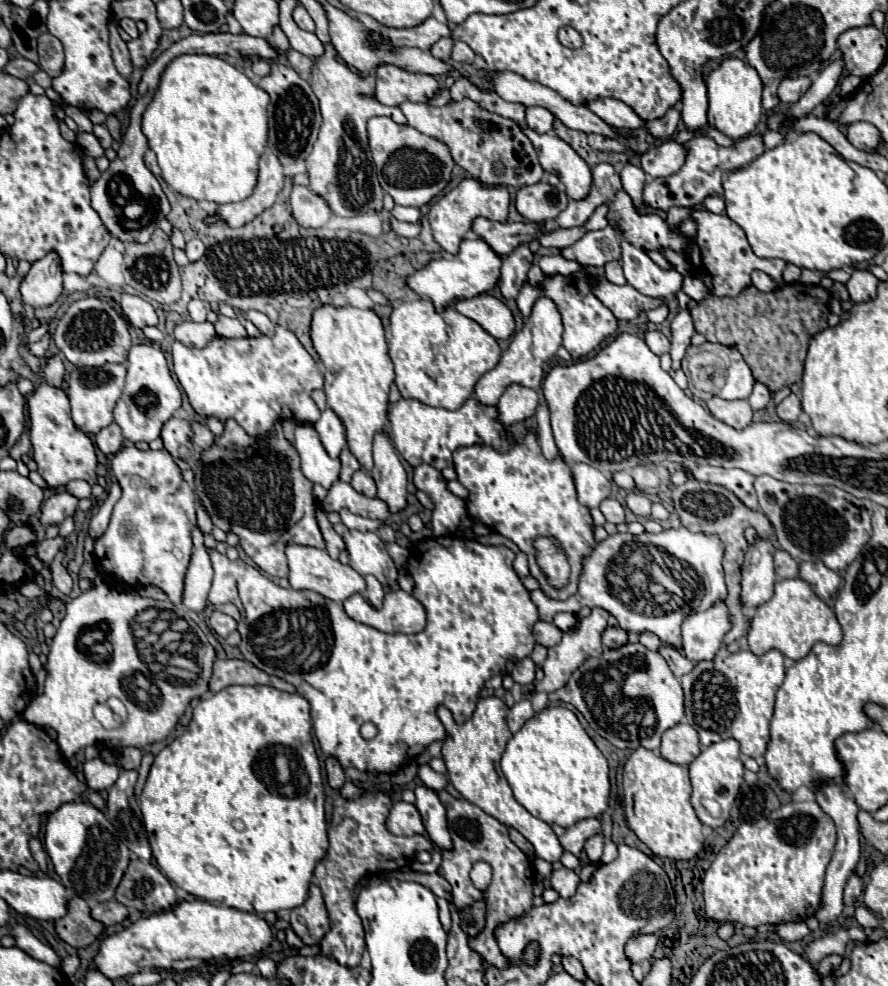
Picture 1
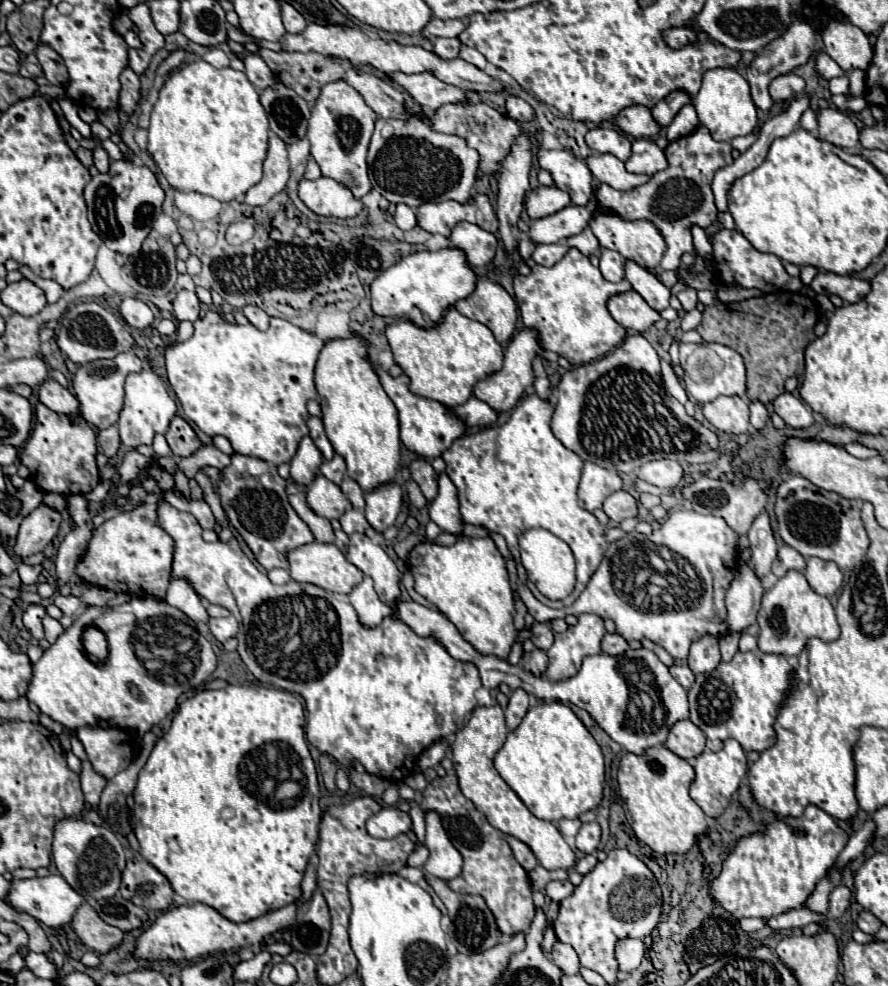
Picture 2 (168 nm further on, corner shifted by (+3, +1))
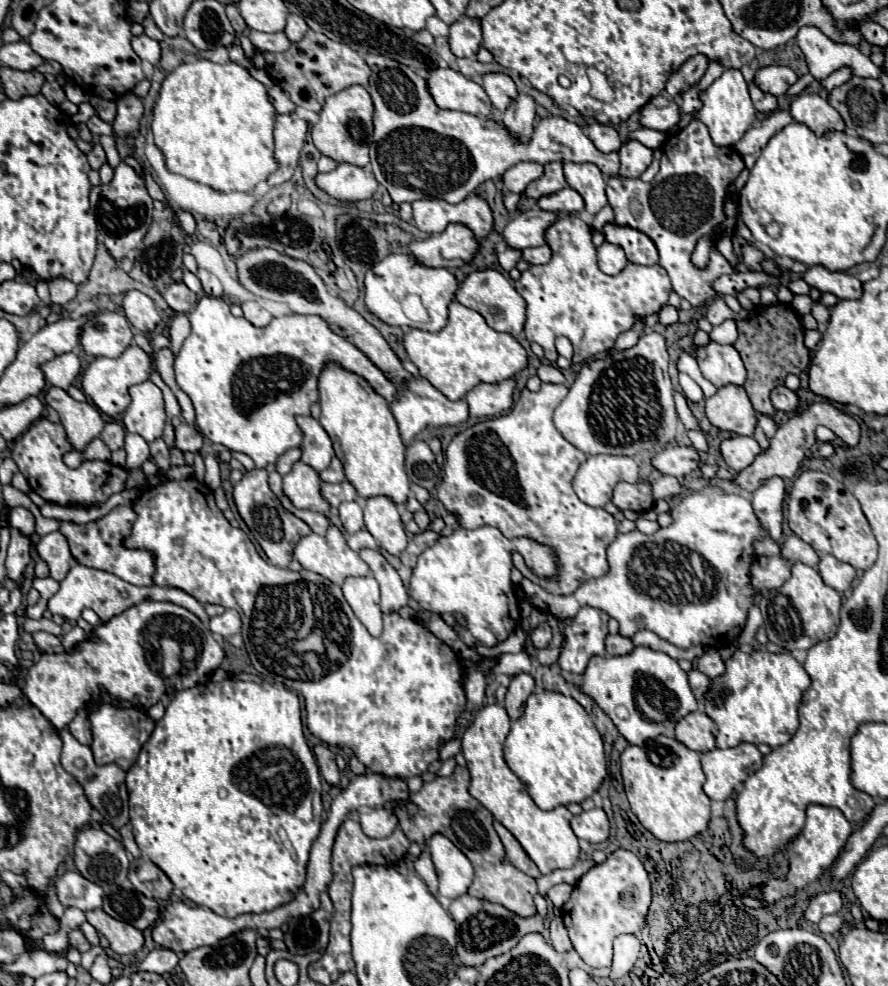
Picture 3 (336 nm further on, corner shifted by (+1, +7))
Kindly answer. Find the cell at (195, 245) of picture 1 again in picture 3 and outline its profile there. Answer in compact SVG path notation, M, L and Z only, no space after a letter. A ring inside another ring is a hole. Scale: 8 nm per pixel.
M198 269L196 275L200 277L206 295L210 295L210 297L222 297L222 283L220 283L212 273L208 273L208 271L204 271L204 269Z

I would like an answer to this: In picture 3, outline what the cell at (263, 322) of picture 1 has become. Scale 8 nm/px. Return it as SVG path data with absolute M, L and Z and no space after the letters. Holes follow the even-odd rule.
M244 301L242 303L244 317L254 325L254 327L266 327L272 319L272 315L258 303L258 301Z

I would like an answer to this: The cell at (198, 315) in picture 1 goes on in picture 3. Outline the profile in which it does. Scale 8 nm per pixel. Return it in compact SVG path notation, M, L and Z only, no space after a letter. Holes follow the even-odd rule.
M182 281L172 283L172 285L166 289L164 299L166 299L166 303L170 305L170 309L176 311L176 313L190 313L190 311L196 307L196 301L198 301L196 293L192 293Z

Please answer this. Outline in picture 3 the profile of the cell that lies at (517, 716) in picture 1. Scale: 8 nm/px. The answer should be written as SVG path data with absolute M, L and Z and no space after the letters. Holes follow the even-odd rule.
M522 673L512 677L512 683L506 693L506 703L504 703L512 721L516 721L524 713L524 701L530 697L532 691L534 691L534 679L530 675Z

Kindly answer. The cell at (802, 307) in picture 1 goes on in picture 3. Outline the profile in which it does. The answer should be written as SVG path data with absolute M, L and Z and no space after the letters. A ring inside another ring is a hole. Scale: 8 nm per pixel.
M776 303L776 305L770 305L768 309L758 307L748 319L736 321L736 327L738 327L738 339L736 339L734 347L742 353L742 361L748 371L744 389L748 393L754 409L758 413L772 417L776 409L770 401L770 391L778 383L784 383L788 373L800 375L810 365L810 353L808 353L808 347L804 345L802 321L790 305ZM764 325L768 327L768 331L764 329ZM760 335L764 335L764 337L760 337ZM764 345L766 345L766 349L764 349Z

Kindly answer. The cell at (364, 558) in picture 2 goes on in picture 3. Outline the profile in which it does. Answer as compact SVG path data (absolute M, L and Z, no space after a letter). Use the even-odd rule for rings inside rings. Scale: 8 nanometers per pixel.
M362 549L358 555L368 563L374 579L380 583L382 611L390 613L390 611L398 611L400 607L404 607L408 603L408 591L398 571L384 559L384 555L374 549Z

